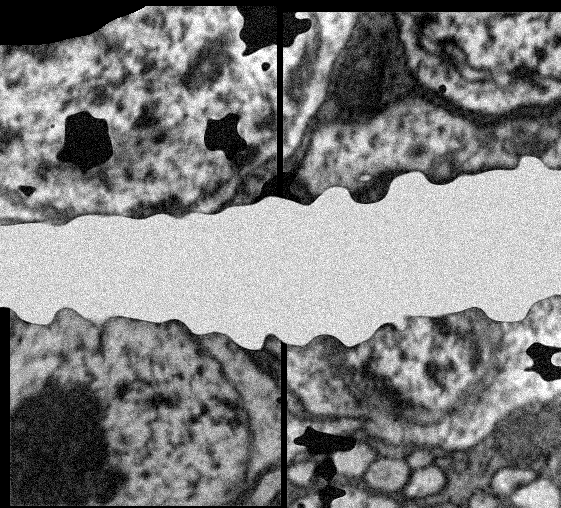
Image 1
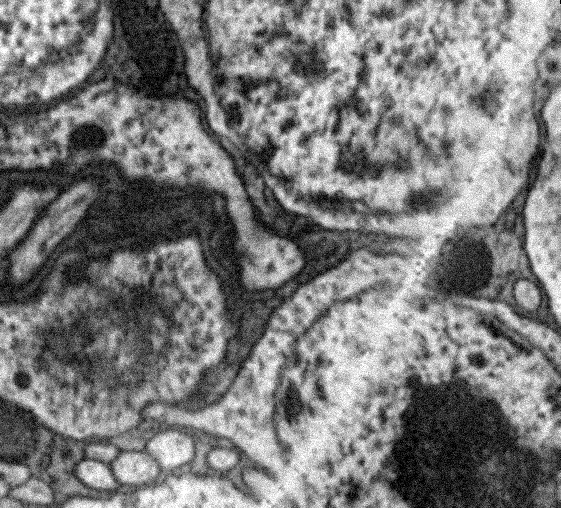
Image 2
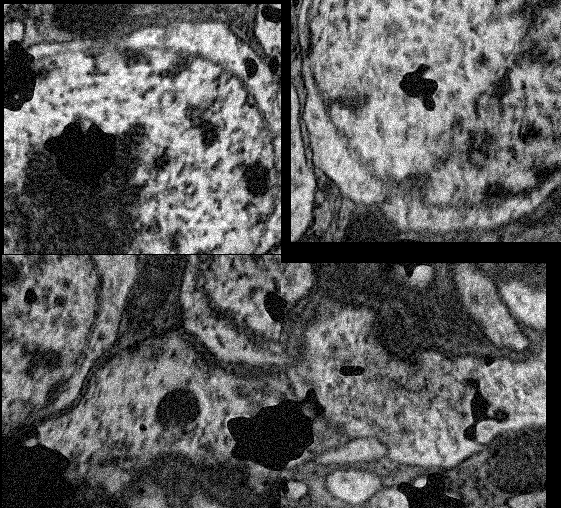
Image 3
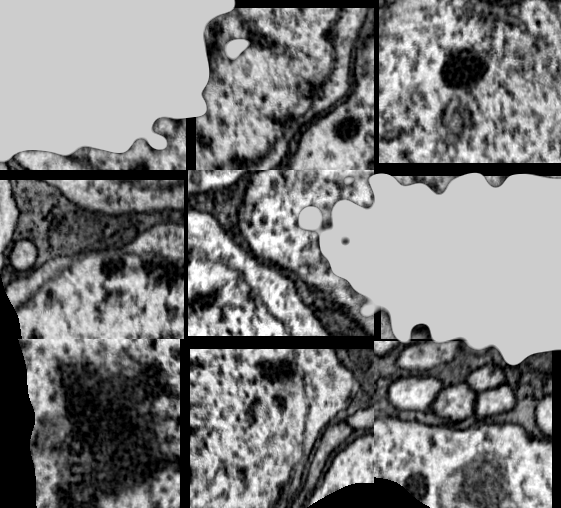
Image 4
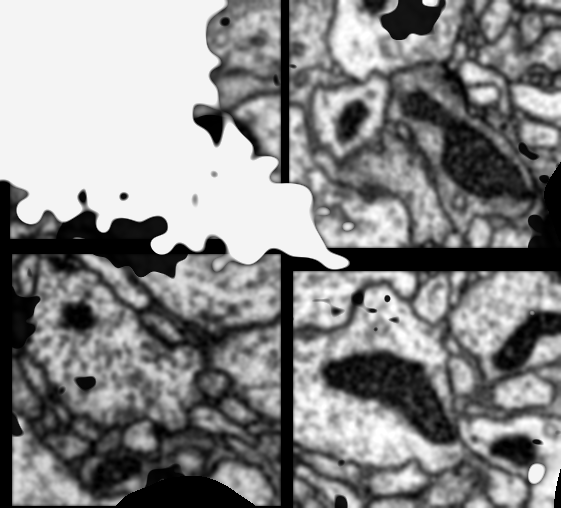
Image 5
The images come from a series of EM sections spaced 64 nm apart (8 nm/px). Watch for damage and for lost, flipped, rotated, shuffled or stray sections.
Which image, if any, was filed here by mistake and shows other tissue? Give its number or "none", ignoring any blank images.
5

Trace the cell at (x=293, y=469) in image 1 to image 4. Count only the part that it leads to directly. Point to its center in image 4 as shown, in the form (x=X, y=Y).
(x=366, y=418)

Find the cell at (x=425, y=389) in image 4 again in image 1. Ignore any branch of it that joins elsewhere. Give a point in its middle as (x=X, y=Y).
(x=349, y=459)

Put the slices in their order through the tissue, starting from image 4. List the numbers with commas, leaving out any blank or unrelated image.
4, 3, 2, 1

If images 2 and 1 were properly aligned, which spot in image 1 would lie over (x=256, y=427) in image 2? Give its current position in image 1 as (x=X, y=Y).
(x=273, y=430)

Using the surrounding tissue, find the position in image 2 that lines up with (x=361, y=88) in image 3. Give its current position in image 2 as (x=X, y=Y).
(x=482, y=91)

